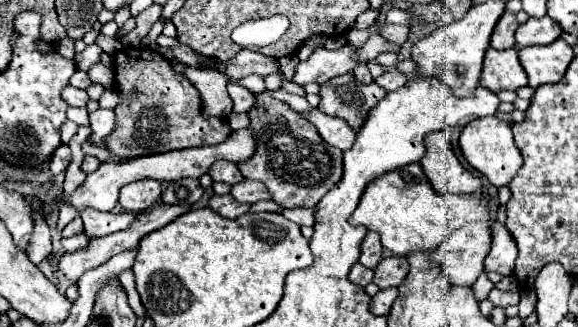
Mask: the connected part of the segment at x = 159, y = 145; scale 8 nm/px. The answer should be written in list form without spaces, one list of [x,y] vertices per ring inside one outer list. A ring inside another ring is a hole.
[[[144,47],[122,49],[114,55],[114,67],[116,89],[124,95],[124,103],[114,109],[118,117],[116,131],[106,141],[106,147],[114,153],[114,161],[184,147],[218,145],[230,135],[232,129],[226,119],[206,119],[200,115],[198,91],[174,69],[168,69],[168,61],[160,53]],[[134,89],[138,89],[138,97],[130,101]]]

